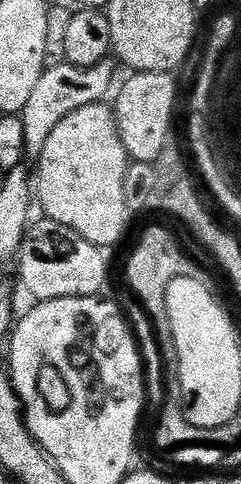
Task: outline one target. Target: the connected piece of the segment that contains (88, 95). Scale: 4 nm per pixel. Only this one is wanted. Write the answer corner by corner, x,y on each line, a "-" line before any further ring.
112,60
100,61
95,67
75,67
68,63
60,63
54,67
46,68
45,74
35,86
35,92
27,102
27,107
19,115
23,123
23,139
25,140
26,158
40,157
43,146
47,144
47,135
71,115
71,111
79,111
79,107
95,105
106,100
105,96
114,88

